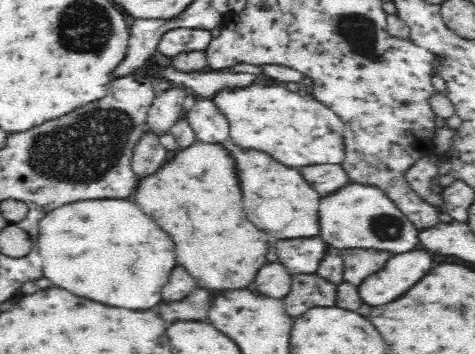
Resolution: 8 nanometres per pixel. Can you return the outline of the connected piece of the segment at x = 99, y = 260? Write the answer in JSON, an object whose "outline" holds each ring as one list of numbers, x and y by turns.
{"outline":[[104,200,104,202,76,202,52,210,48,218,39,222,37,248,42,256,42,274,52,286,64,288,80,298,100,302,116,308,148,310,162,300,162,288,174,268,174,246,166,232,162,232,134,202]]}

